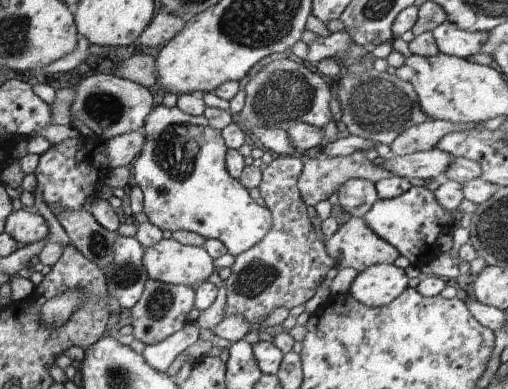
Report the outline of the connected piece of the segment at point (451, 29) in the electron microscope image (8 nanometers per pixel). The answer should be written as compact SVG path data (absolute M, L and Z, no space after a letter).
M448 20L432 32L440 53L460 58L480 53L481 46L489 37L489 31L465 31Z

